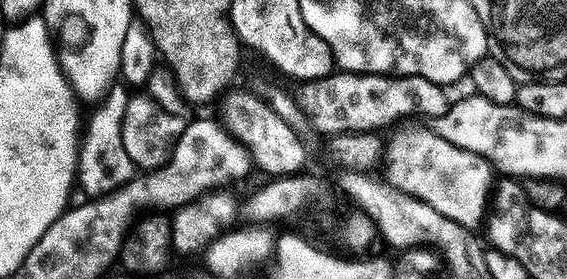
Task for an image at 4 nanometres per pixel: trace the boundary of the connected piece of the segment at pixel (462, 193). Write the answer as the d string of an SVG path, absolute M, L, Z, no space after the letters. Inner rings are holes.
M426 130L426 132L396 133L385 145L384 158L387 166L388 164L390 166L388 182L392 187L400 189L401 192L409 196L415 196L418 200L423 200L428 206L440 210L440 214L452 218L452 222L462 224L465 228L474 230L477 229L476 226L481 220L483 223L488 212L486 203L489 205L492 200L492 189L496 184L496 180L494 182L496 172L490 161L485 160L480 154L472 154L460 146L452 146L452 142L444 142L444 138L435 135L432 130Z

